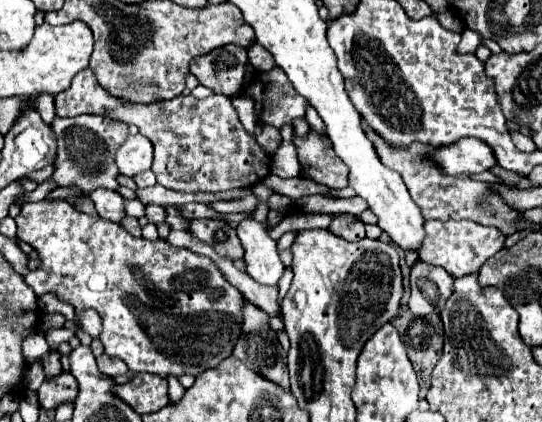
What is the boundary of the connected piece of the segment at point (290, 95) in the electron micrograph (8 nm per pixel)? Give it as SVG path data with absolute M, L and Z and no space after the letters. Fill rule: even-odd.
M271 68L269 72L257 72L255 78L249 82L245 92L255 100L255 118L257 124L269 124L281 130L285 124L293 124L297 118L305 118L305 110L309 108L309 102L295 92L295 88L289 84L289 78L281 68Z

